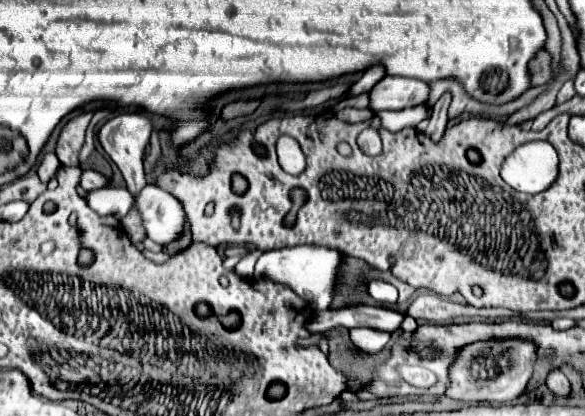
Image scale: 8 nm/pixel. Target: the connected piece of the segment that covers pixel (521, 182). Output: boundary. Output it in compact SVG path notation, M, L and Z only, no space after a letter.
M537 140L523 144L503 162L500 174L511 188L519 192L543 192L557 176L557 152L549 142Z

